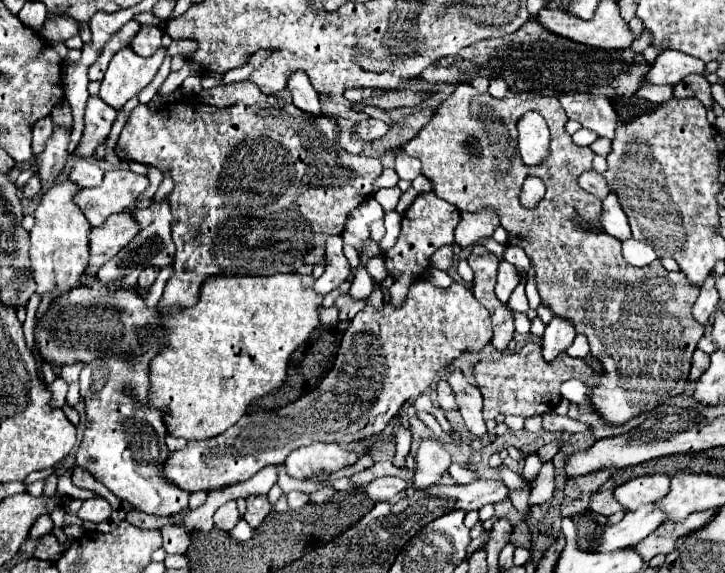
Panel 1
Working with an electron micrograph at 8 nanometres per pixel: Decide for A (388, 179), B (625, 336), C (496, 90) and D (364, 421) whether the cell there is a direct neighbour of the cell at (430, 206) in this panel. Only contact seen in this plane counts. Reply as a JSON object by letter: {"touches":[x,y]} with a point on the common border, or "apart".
{"A":"apart","B":{"touches":[445,201]},"C":"apart","D":{"touches":[406,293]}}

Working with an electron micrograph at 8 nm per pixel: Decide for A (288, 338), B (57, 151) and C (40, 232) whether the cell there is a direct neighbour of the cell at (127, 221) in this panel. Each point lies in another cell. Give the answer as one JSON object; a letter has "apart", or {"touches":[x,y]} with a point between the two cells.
{"A":{"touches":[90,283]},"B":"apart","C":{"touches":[89,248]}}

